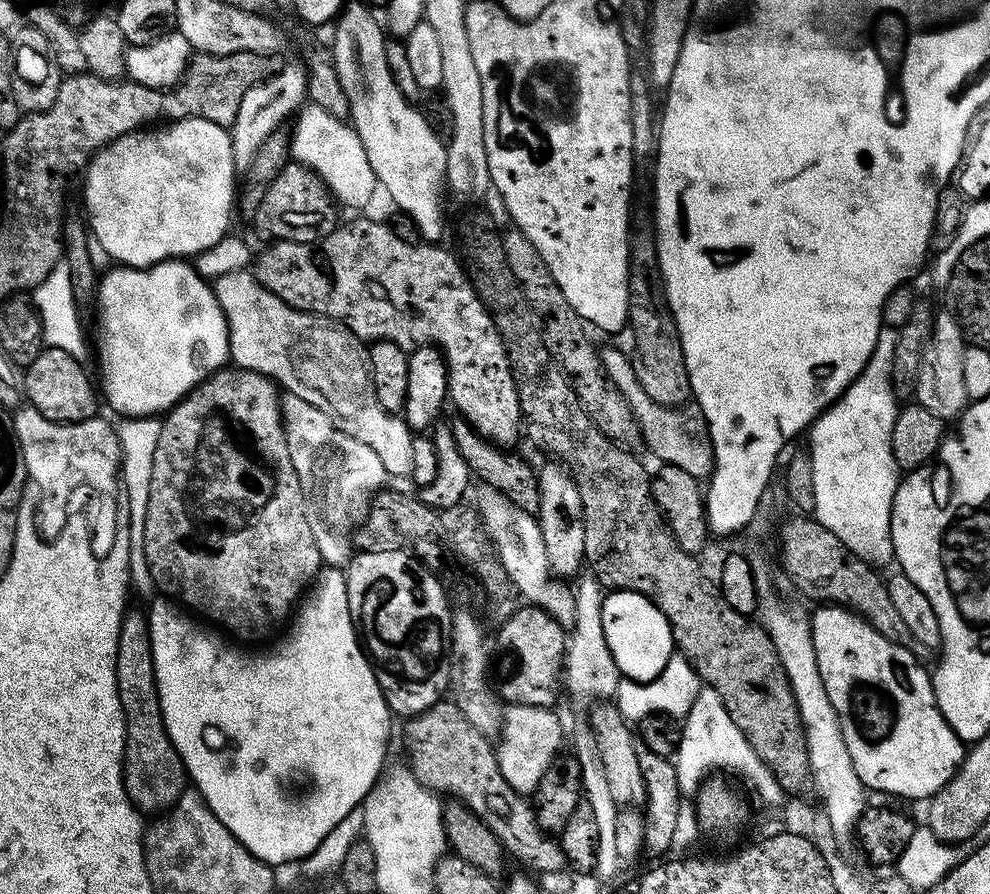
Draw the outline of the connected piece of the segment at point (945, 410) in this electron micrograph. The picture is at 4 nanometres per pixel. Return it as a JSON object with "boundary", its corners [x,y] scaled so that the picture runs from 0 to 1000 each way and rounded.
{"boundary":[[[946,348],[931,398],[922,440],[927,452],[951,470],[957,470],[957,468],[960,468],[960,470],[967,469],[971,461],[977,456],[979,443],[975,438],[973,421],[975,390],[976,381],[967,364],[965,352],[961,348]]]}

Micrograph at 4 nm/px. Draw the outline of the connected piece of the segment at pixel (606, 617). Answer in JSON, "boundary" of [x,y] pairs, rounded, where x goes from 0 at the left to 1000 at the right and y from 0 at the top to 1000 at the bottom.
{"boundary":[[[618,660],[613,666],[607,679],[608,706],[623,749],[631,761],[655,765],[669,754],[681,733],[677,696],[648,663]]]}

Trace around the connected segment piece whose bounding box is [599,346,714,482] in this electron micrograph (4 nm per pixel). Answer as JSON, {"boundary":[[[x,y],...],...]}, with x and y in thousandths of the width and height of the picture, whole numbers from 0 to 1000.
{"boundary":[[[619,387],[607,388],[605,396],[612,418],[618,424],[622,435],[633,445],[634,452],[638,455],[638,462],[642,464],[649,500],[655,500],[667,513],[667,517],[680,519],[693,526],[693,530],[697,530],[702,537],[714,538],[721,523],[719,492],[715,489],[715,473],[706,455],[674,456],[658,449],[656,442],[645,431],[644,423],[641,422],[635,398],[626,395]]]}

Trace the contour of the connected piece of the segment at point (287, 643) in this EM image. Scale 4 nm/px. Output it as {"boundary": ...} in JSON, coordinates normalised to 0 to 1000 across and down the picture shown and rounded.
{"boundary":[[[339,633],[324,634],[294,695],[295,704],[293,698],[286,708],[287,717],[276,729],[245,729],[244,726],[229,720],[224,713],[209,707],[204,699],[197,698],[193,688],[182,689],[183,681],[177,674],[166,669],[161,670],[155,670],[154,681],[148,681],[147,685],[159,776],[162,777],[163,798],[166,800],[170,824],[174,827],[178,841],[186,850],[189,871],[198,876],[195,877],[197,885],[201,886],[211,906],[220,914],[224,924],[228,924],[228,928],[232,928],[232,933],[236,933],[236,937],[240,937],[240,942],[244,942],[244,946],[248,946],[254,957],[260,957],[265,965],[272,969],[294,968],[307,962],[341,924],[341,919],[344,919],[349,911],[367,900],[369,890],[384,871],[390,859],[388,845],[392,841],[392,822],[396,819],[396,805],[398,806],[397,798],[392,795],[390,775],[381,763],[377,744],[362,715],[362,702],[352,677],[352,651],[348,641]]]}

